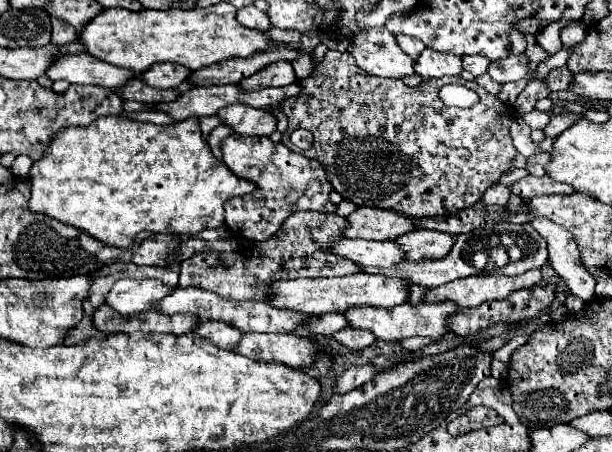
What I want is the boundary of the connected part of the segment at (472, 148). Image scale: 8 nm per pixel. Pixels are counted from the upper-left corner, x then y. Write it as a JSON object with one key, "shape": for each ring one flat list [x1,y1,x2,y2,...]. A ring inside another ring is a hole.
{"shape":[[327,51,323,61,315,65,313,73,307,79,301,79,299,85,301,95,289,97,281,103,281,109,289,119,289,129,283,133,281,141,291,151,299,151,289,141,289,135,299,127,309,129,315,137,313,147,299,153,303,157,317,159,325,167,327,179,333,183,335,191,359,207,365,205,393,209,413,219,453,215,477,203,487,187,499,183,499,177,505,171,513,169,513,161,519,155,509,135,513,113,517,113,515,107,503,105,503,101,487,93,475,81,465,81,461,77,443,77,429,79,417,87,409,87,401,79,361,75,355,59,349,53],[447,83,469,87,481,97,479,103,469,109,447,107,439,97,439,89]]}

